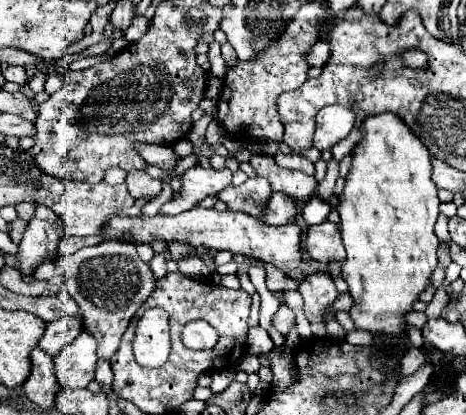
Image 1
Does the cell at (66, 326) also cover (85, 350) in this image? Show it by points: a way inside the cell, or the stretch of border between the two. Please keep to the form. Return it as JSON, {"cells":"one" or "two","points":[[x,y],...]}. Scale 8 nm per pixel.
{"cells":"two","points":[[54,358],[57,358],[61,353],[63,353],[63,351],[79,336],[79,333],[82,333],[82,330]]}

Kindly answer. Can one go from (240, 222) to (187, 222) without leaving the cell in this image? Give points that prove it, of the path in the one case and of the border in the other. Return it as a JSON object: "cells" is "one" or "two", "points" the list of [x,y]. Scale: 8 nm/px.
{"cells":"one","points":[[210,226]]}

